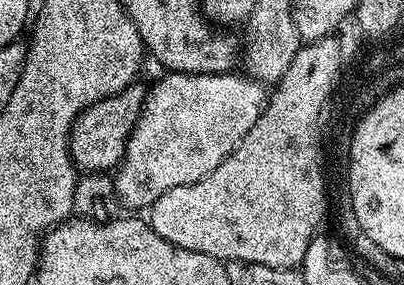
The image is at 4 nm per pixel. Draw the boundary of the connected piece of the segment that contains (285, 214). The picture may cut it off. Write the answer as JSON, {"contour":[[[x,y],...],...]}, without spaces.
{"contour":[[[326,36],[323,40],[314,38],[309,42],[303,43],[298,49],[296,58],[292,58],[292,66],[288,66],[288,70],[284,70],[284,74],[279,78],[278,83],[273,85],[266,102],[265,110],[260,114],[260,118],[256,118],[256,126],[252,126],[252,130],[248,130],[248,134],[244,134],[244,138],[238,143],[236,150],[232,150],[232,154],[228,154],[228,158],[224,158],[220,162],[220,166],[216,166],[216,170],[212,170],[212,174],[200,178],[200,182],[176,186],[172,190],[160,194],[160,198],[156,198],[156,202],[150,205],[148,209],[148,223],[152,231],[160,234],[160,238],[172,242],[178,248],[196,250],[200,254],[208,254],[212,258],[223,262],[239,260],[245,264],[276,266],[277,268],[298,268],[302,263],[304,254],[308,250],[308,246],[314,241],[314,237],[319,235],[321,228],[318,227],[321,226],[322,219],[326,216],[325,178],[327,177],[324,175],[322,169],[317,166],[315,149],[320,145],[320,121],[327,111],[328,105],[331,102],[331,96],[343,72],[342,44],[338,41],[338,38]]]}

